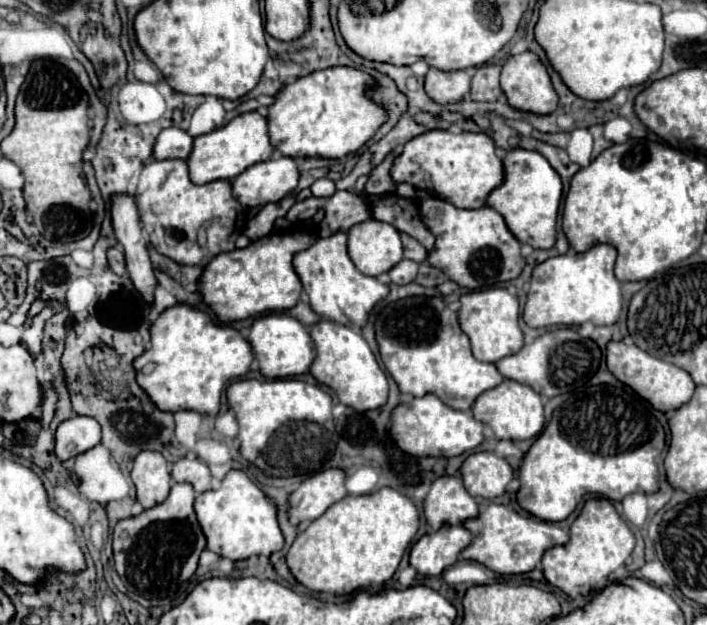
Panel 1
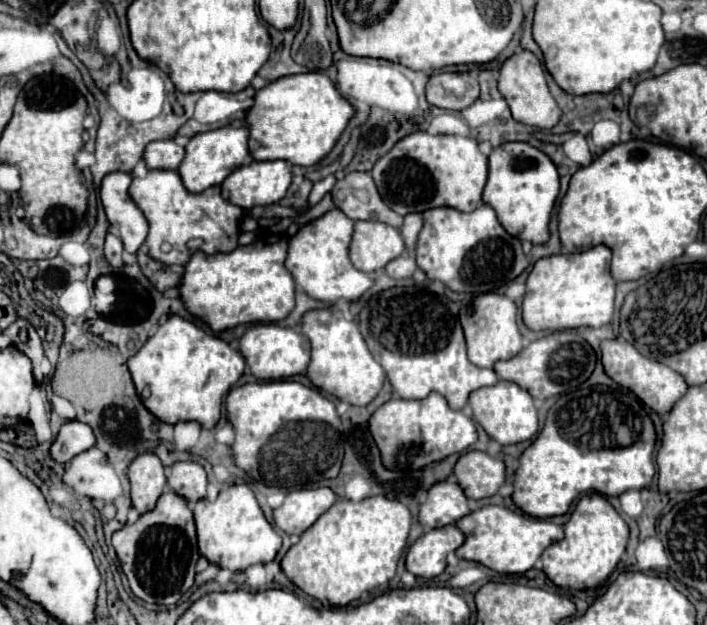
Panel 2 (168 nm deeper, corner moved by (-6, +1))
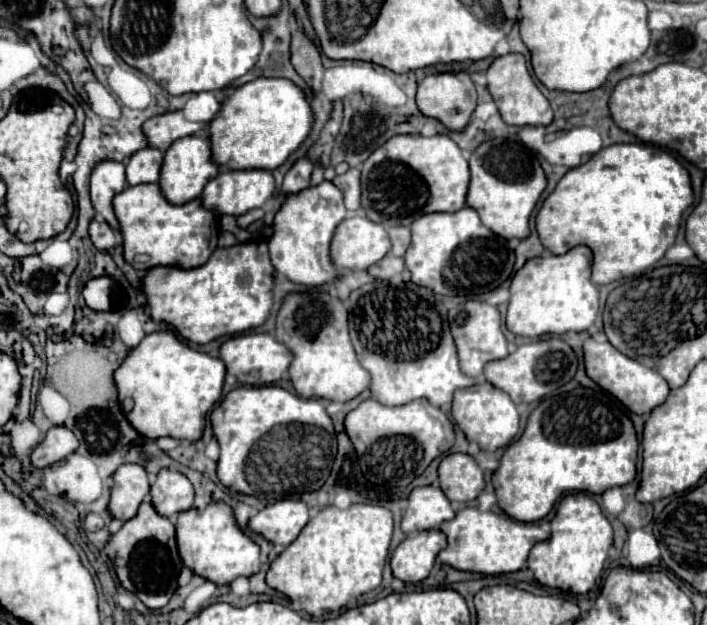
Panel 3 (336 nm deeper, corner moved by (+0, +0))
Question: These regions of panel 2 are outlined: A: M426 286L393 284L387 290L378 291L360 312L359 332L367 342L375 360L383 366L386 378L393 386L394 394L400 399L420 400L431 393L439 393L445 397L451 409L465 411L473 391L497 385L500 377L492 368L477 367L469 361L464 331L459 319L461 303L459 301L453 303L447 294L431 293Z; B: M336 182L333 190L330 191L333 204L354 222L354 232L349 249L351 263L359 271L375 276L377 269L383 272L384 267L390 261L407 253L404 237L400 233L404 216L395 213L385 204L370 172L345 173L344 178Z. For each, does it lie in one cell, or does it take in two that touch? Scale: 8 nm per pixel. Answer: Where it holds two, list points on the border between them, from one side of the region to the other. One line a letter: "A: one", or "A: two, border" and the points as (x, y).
A: one
B: two, border (354, 222), (359, 219), (379, 220), (391, 224), (399, 230)

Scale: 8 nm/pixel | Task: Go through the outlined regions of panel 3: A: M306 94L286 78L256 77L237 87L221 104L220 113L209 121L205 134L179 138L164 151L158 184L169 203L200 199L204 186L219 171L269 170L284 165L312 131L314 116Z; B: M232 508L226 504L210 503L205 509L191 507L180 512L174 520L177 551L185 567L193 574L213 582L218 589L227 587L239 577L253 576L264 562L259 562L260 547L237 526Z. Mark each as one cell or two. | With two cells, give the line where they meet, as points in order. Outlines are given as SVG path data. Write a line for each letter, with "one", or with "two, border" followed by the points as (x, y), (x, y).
A: two, border (206, 132), (211, 150), (211, 160), (219, 170)
B: one

